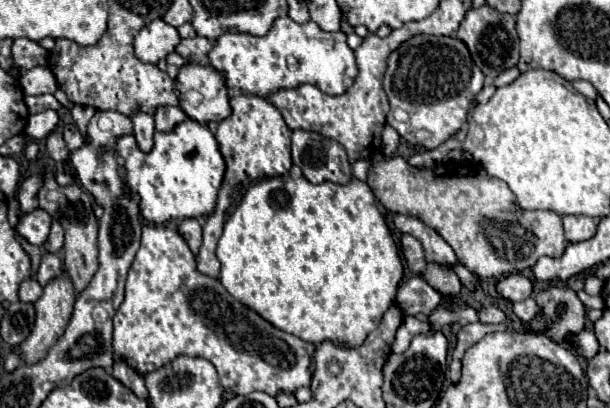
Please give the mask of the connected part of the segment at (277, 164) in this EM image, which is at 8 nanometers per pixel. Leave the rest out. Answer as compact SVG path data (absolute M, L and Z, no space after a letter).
M242 94L230 100L232 104L232 114L218 124L216 130L216 140L220 144L222 158L226 162L226 172L224 180L218 192L218 204L214 214L206 220L204 224L204 242L200 246L200 252L196 256L196 268L198 272L218 278L220 274L220 262L216 260L216 244L224 226L224 212L230 206L232 192L240 186L248 186L256 180L264 178L274 178L274 176L284 176L288 174L292 160L290 160L290 136L292 130L286 126L280 110L266 98L256 96L256 94Z

